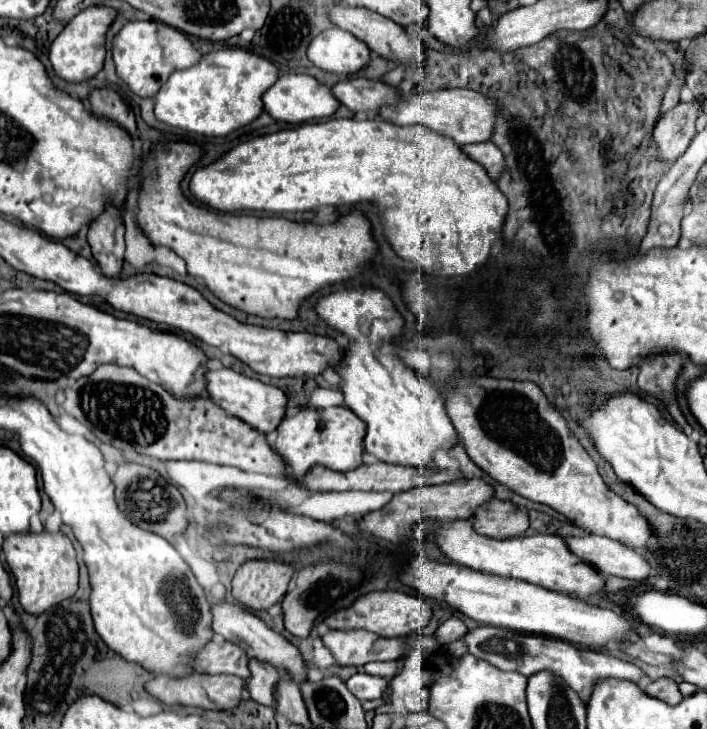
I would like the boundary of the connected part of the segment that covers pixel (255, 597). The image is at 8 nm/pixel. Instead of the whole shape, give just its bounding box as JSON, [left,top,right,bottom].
[232,562,294,610]

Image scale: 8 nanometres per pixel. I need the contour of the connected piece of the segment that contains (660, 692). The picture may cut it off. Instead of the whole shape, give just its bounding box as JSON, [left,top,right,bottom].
[642,678,682,706]

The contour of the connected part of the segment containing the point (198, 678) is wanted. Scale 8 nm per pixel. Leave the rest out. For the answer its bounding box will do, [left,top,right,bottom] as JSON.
[146,674,246,710]

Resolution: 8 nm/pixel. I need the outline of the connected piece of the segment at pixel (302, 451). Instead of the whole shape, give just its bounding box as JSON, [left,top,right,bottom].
[274,406,364,478]

